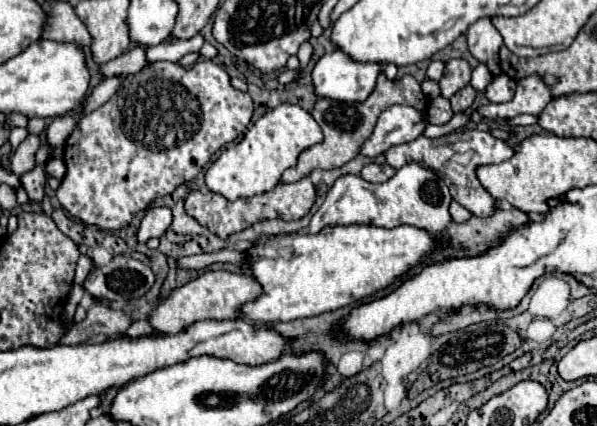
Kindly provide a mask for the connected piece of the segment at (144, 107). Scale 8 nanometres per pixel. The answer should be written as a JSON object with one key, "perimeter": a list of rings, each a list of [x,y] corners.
{"perimeter":[[[200,60],[200,62],[196,62],[196,64],[190,66],[190,68],[182,68],[182,66],[172,64],[172,62],[146,64],[140,72],[126,76],[126,80],[124,80],[122,86],[118,88],[118,92],[116,92],[106,104],[102,104],[98,110],[86,114],[86,116],[78,122],[78,126],[74,128],[74,132],[68,136],[68,140],[66,140],[66,144],[64,144],[66,176],[62,178],[62,184],[60,184],[58,190],[56,190],[56,198],[58,198],[58,202],[62,204],[62,208],[64,208],[70,216],[74,216],[76,220],[80,220],[80,222],[84,222],[84,224],[90,224],[90,226],[98,226],[100,230],[120,230],[120,228],[124,228],[124,226],[130,224],[130,220],[134,218],[136,212],[148,208],[156,198],[168,196],[168,194],[172,194],[180,184],[194,180],[194,176],[210,162],[210,156],[214,156],[224,144],[232,142],[234,138],[238,138],[238,136],[246,130],[246,126],[248,126],[250,118],[252,118],[252,108],[254,108],[254,106],[252,106],[250,94],[232,88],[230,76],[224,72],[222,66],[214,64],[212,60]]]}

